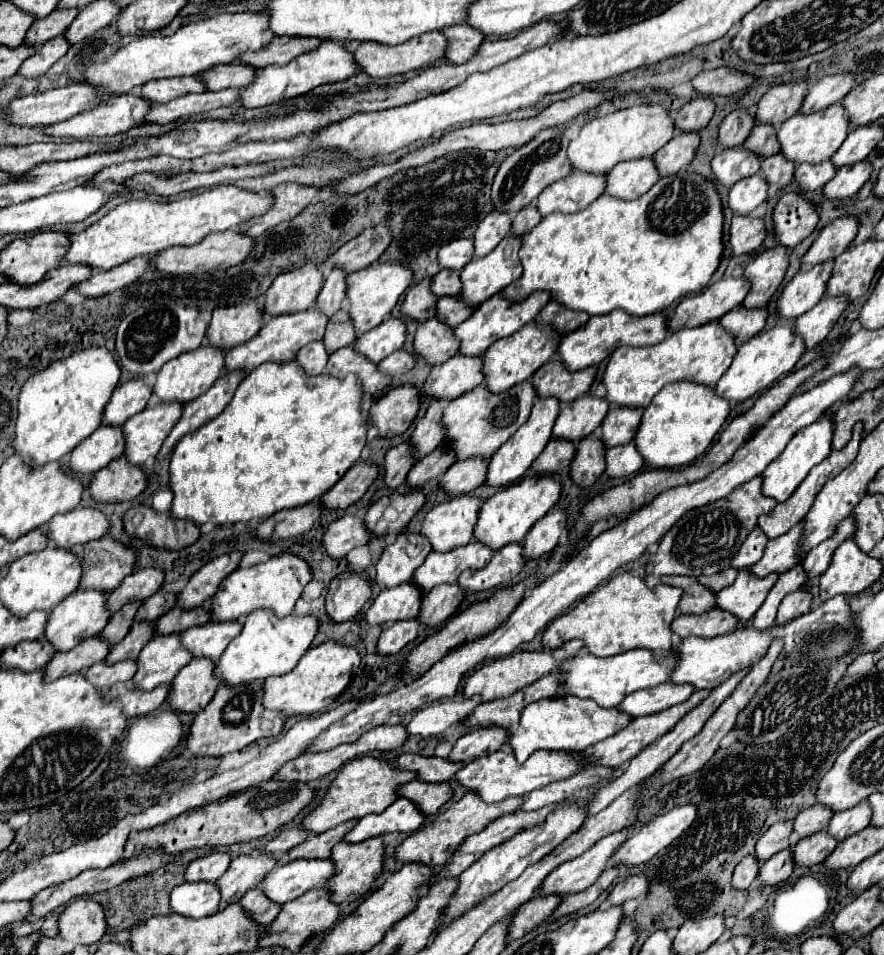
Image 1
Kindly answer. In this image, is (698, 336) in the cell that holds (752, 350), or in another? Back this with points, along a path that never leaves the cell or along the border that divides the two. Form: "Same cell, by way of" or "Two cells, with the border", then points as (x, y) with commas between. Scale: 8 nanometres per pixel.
Two cells, with the border (716, 388), (719, 379), (731, 366), (740, 343)

